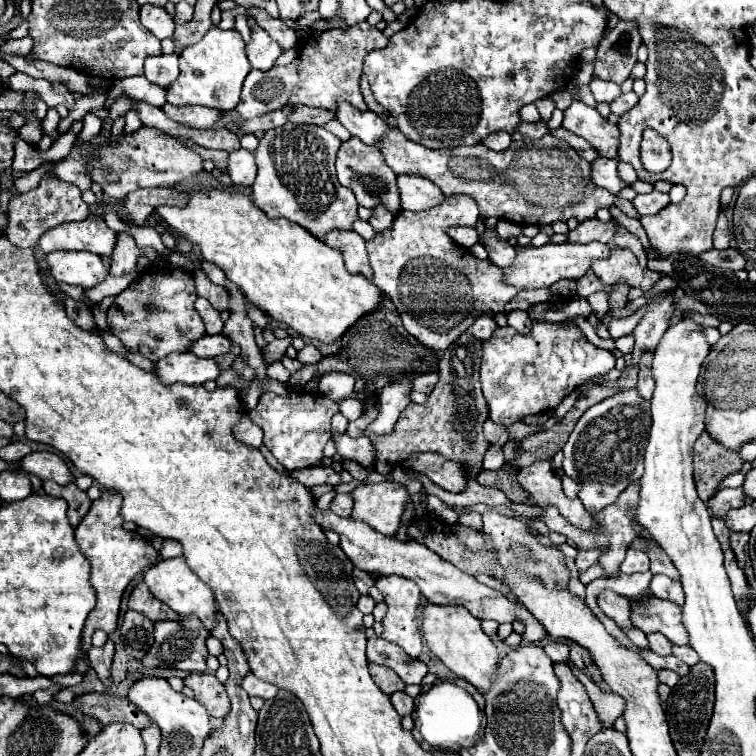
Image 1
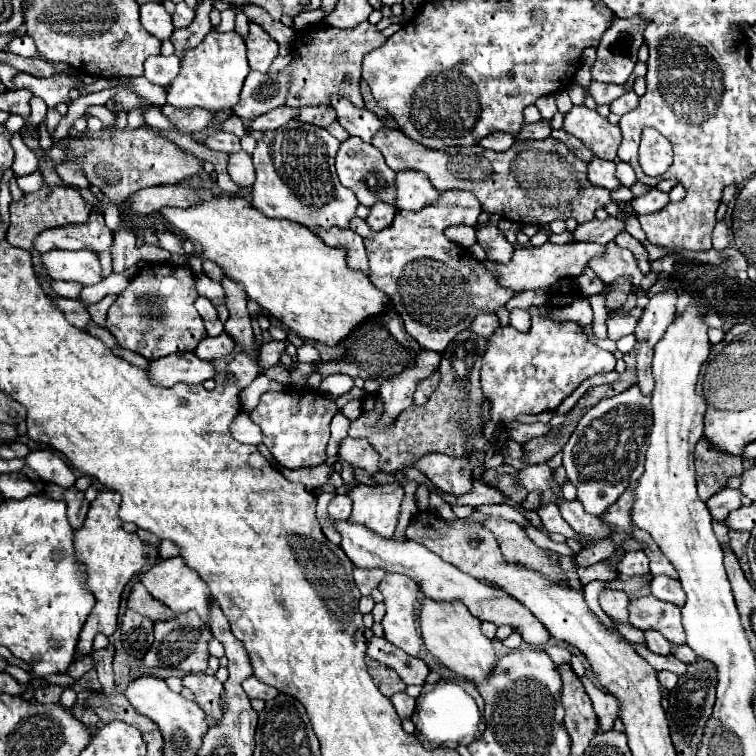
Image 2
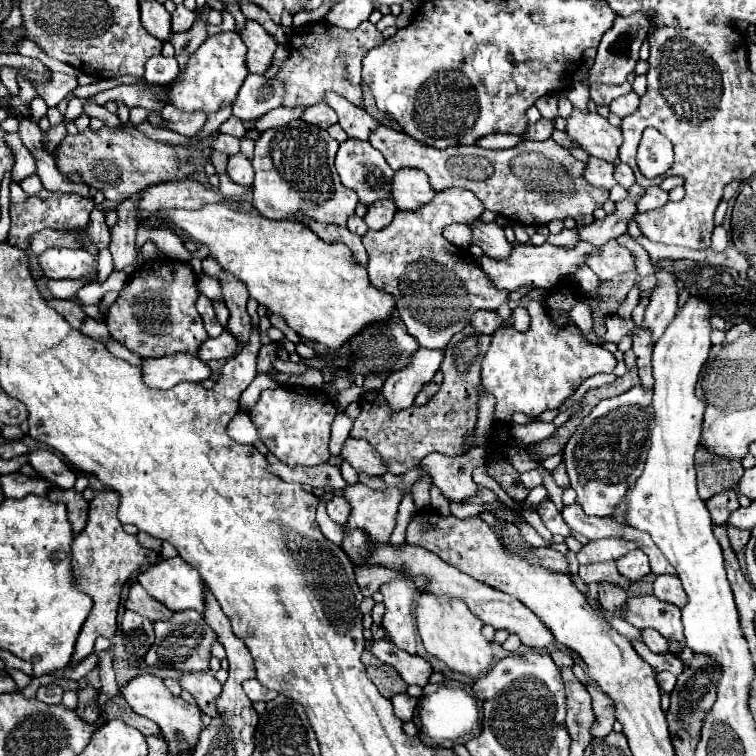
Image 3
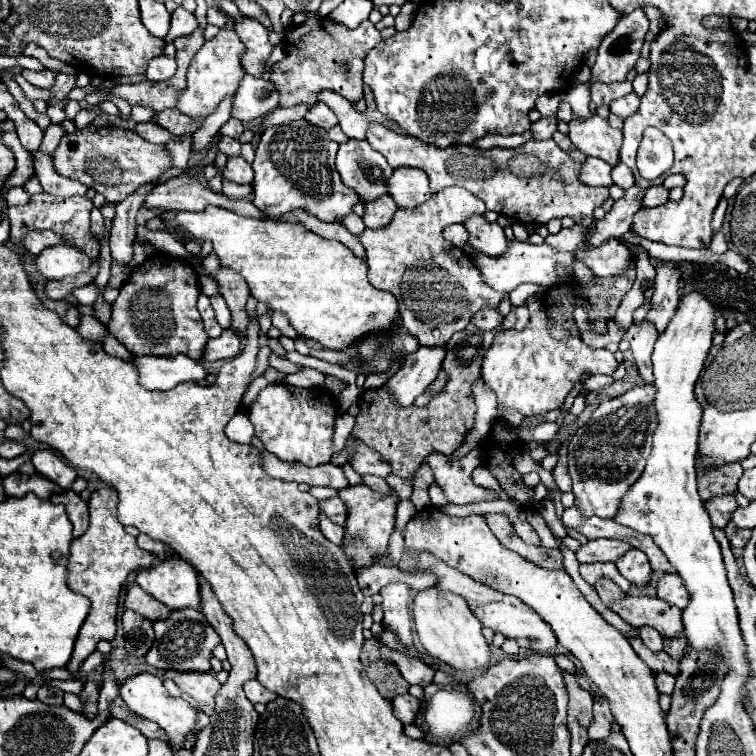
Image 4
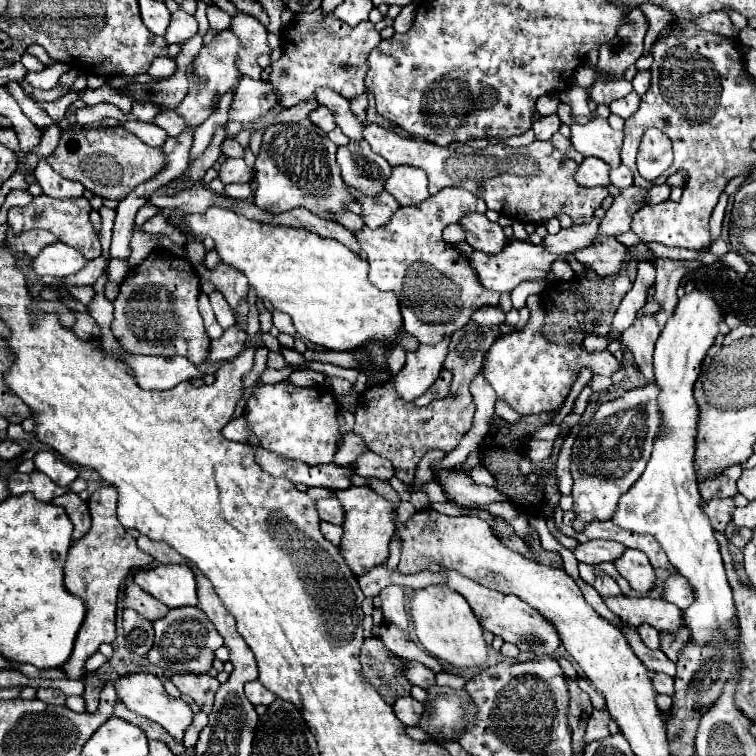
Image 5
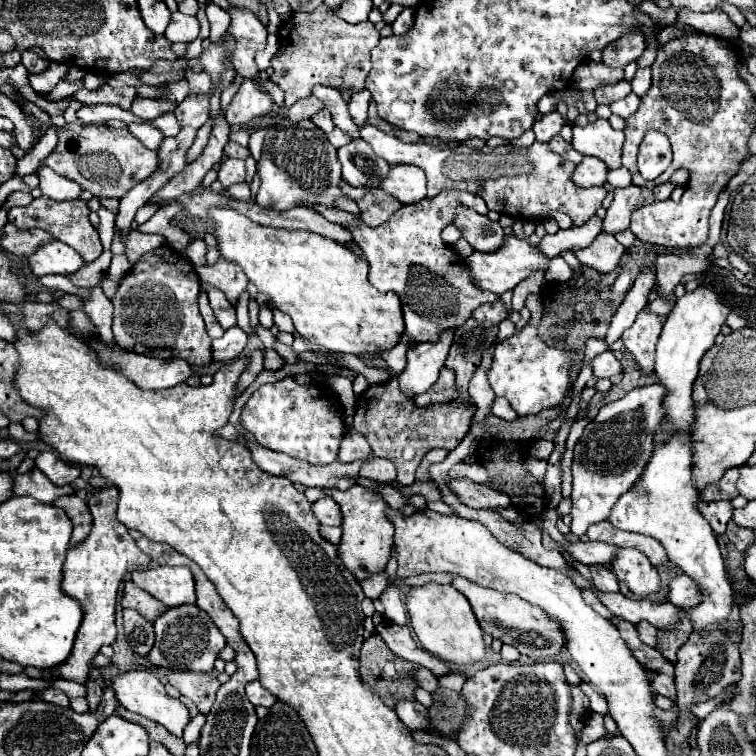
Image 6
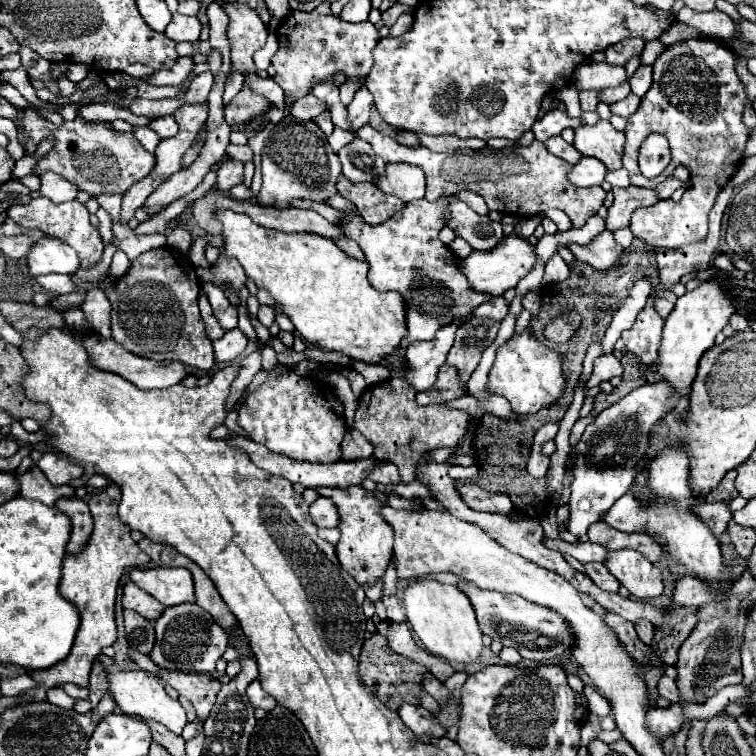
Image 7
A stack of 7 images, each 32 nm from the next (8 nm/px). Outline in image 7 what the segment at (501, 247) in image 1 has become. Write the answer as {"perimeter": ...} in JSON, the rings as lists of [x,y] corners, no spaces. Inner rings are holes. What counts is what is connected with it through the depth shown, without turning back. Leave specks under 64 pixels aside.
{"perimeter":[[[448,198],[448,220],[444,222],[456,236],[464,238],[474,250],[492,250],[504,238],[502,224],[492,222],[488,216],[476,214],[468,204],[458,198]]]}

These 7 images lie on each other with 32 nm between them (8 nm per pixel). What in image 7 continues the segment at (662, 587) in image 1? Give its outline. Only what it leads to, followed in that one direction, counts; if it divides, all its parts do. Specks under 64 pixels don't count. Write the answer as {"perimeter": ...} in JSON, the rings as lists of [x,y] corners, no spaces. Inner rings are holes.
{"perimeter":[[[684,576],[682,580],[676,582],[676,590],[672,596],[674,602],[678,604],[706,604],[708,602],[708,588],[704,588],[704,584],[700,584],[700,580],[696,580],[694,576]]]}

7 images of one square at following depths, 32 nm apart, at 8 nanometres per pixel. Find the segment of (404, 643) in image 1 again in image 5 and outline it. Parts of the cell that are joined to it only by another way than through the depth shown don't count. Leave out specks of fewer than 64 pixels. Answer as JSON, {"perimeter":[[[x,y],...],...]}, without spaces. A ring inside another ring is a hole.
{"perimeter":[[[388,586],[380,592],[382,598],[382,612],[384,612],[384,620],[388,624],[398,626],[400,630],[408,630],[410,628],[410,614],[406,610],[408,604],[408,594],[404,586]]]}

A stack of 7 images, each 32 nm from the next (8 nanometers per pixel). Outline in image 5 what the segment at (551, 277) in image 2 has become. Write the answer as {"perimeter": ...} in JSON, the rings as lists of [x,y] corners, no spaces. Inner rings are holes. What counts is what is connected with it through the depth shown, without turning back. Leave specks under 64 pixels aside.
{"perimeter":[[[510,238],[508,244],[504,246],[504,252],[498,252],[496,256],[488,256],[484,252],[472,252],[472,256],[468,260],[470,260],[476,276],[480,276],[480,284],[484,284],[484,288],[494,290],[494,292],[512,292],[520,282],[526,282],[526,280],[548,282],[546,276],[556,258],[564,258],[564,256],[550,254],[544,246],[534,246],[524,240]]]}

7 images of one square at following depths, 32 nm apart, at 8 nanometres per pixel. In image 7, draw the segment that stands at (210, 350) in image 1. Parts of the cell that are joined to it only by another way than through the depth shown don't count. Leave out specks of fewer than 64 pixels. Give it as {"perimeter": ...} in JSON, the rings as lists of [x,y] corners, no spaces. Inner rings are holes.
{"perimeter":[[[228,330],[222,338],[214,340],[214,354],[218,362],[232,362],[240,358],[248,344],[248,338],[242,334],[242,330]]]}

